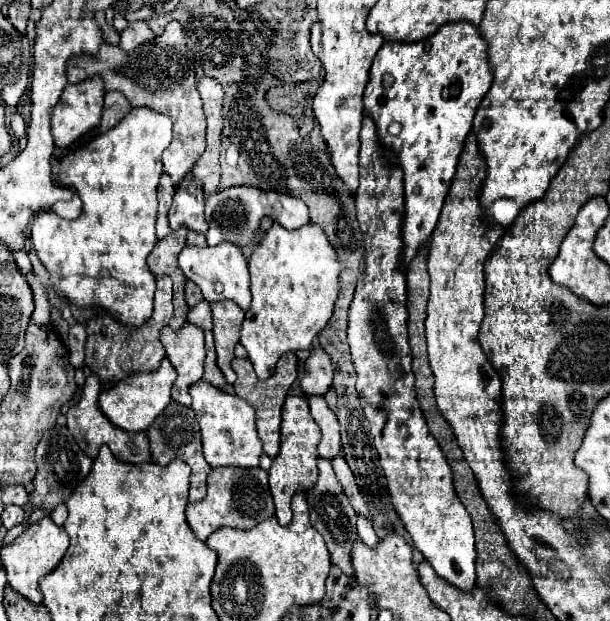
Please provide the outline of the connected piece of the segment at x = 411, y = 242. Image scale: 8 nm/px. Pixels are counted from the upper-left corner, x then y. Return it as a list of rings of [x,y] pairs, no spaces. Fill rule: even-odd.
[[[452,22],[442,26],[436,34],[426,40],[404,44],[404,42],[384,42],[378,50],[374,64],[370,68],[370,82],[364,90],[364,116],[372,118],[378,132],[378,142],[384,146],[386,160],[404,172],[404,222],[402,240],[404,252],[400,256],[400,270],[406,272],[412,258],[420,252],[438,222],[444,198],[450,188],[450,180],[456,172],[458,156],[464,146],[464,138],[472,128],[474,112],[492,84],[492,70],[486,58],[486,42],[482,40],[476,26],[468,22]],[[398,122],[402,126],[400,134],[392,136],[388,126]]]

